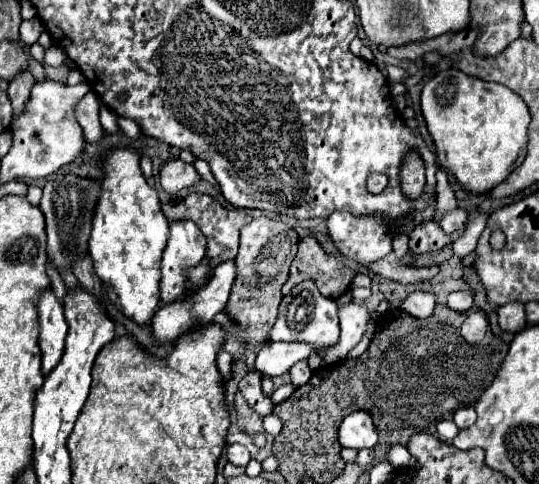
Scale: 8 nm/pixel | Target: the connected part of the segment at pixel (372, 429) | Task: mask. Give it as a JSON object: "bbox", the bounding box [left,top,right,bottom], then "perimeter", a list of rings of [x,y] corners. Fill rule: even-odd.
{"bbox":[339,411,379,451],"perimeter":[[[355,411],[347,415],[339,427],[341,447],[351,447],[359,451],[365,447],[375,447],[377,439],[379,439],[379,429],[375,427],[367,411]]]}

